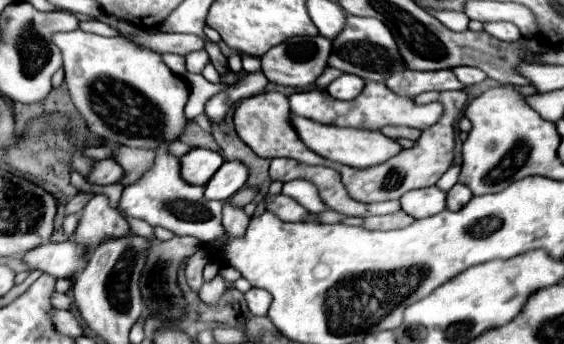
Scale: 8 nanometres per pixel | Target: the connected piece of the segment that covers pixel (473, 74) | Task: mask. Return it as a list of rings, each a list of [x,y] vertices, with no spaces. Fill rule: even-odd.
[[[457,66],[457,68],[451,68],[453,74],[465,84],[465,86],[471,86],[471,84],[479,84],[481,80],[485,80],[485,72],[481,72],[479,68],[473,68],[473,66]]]

